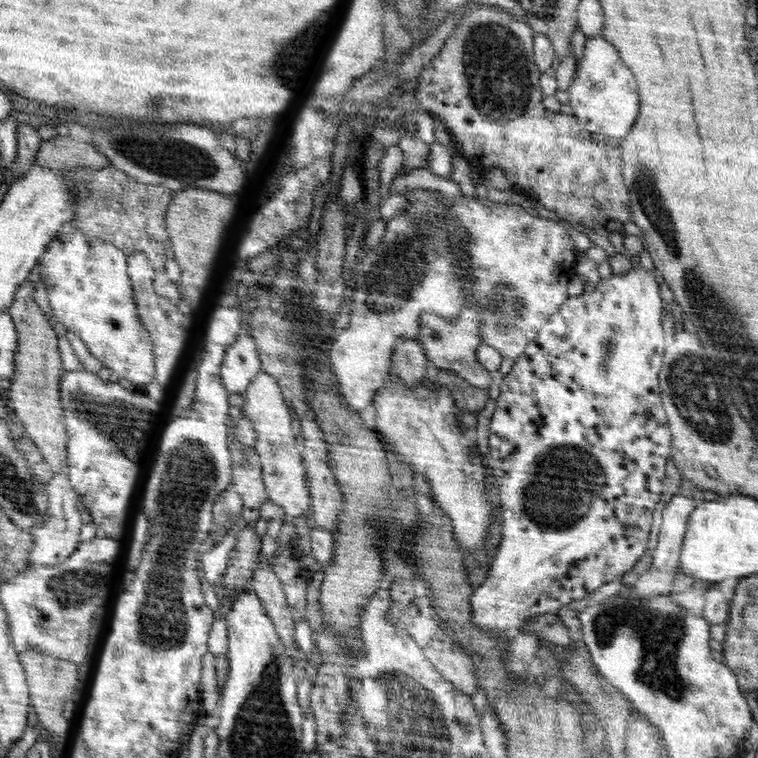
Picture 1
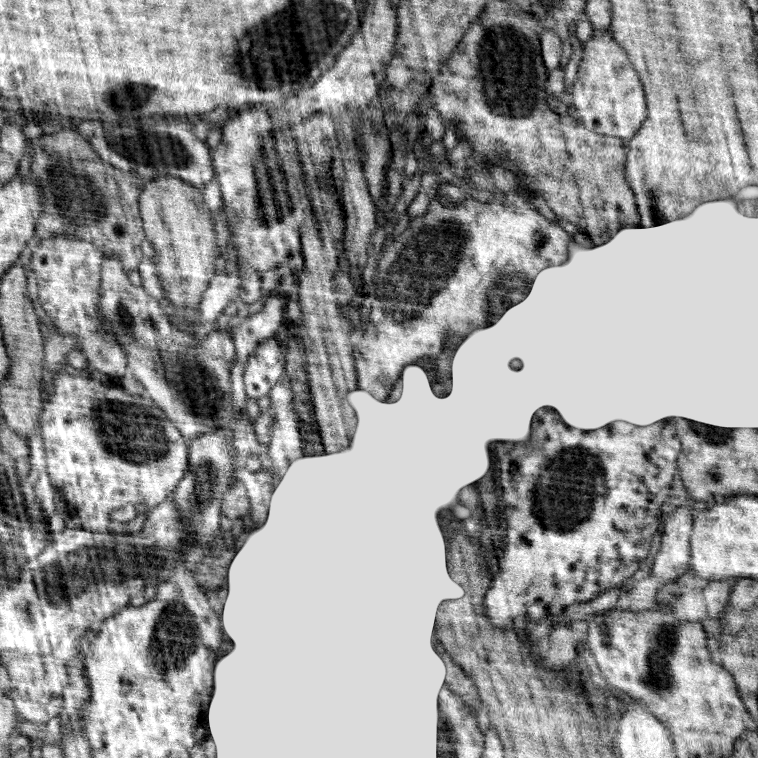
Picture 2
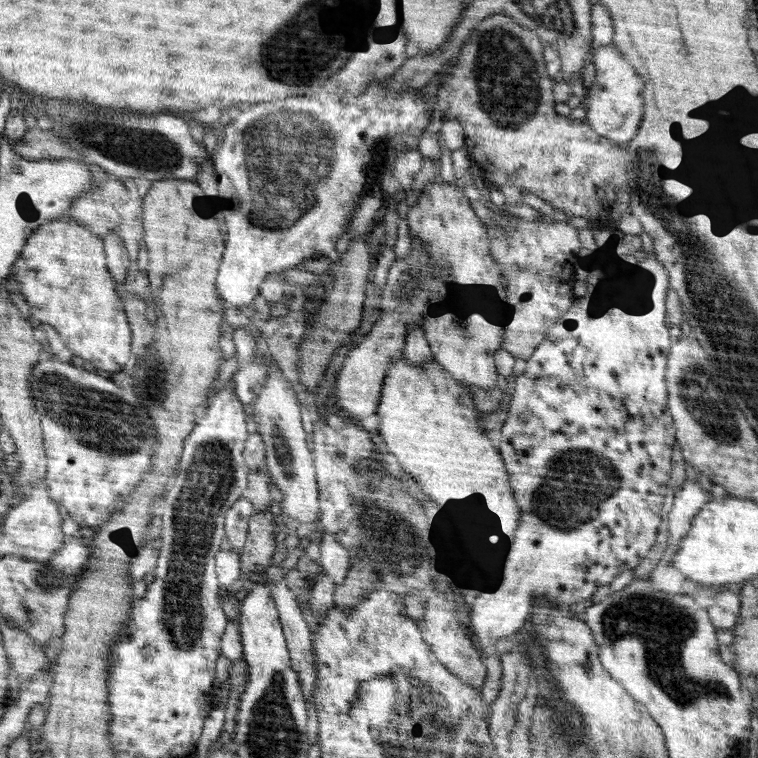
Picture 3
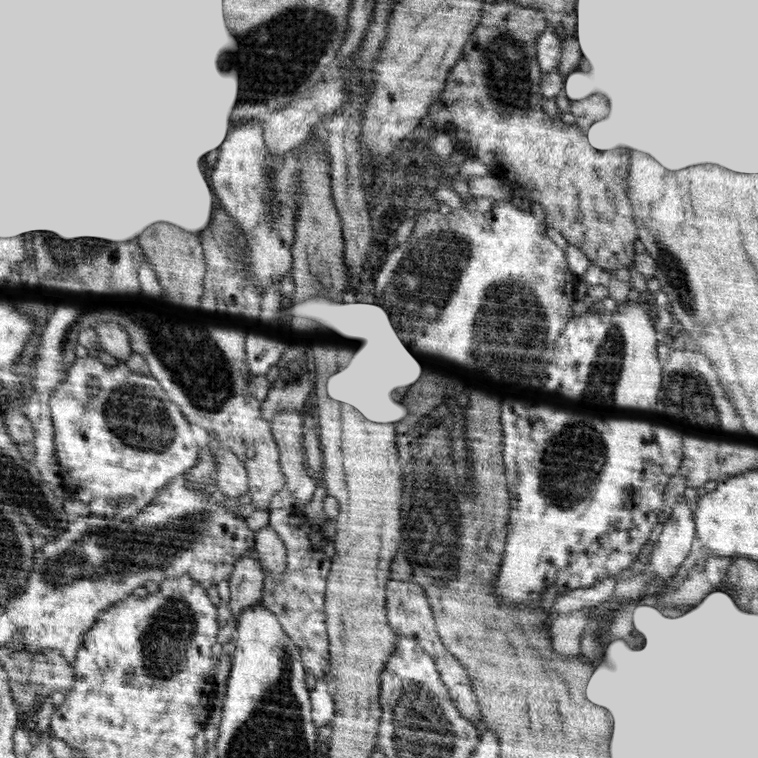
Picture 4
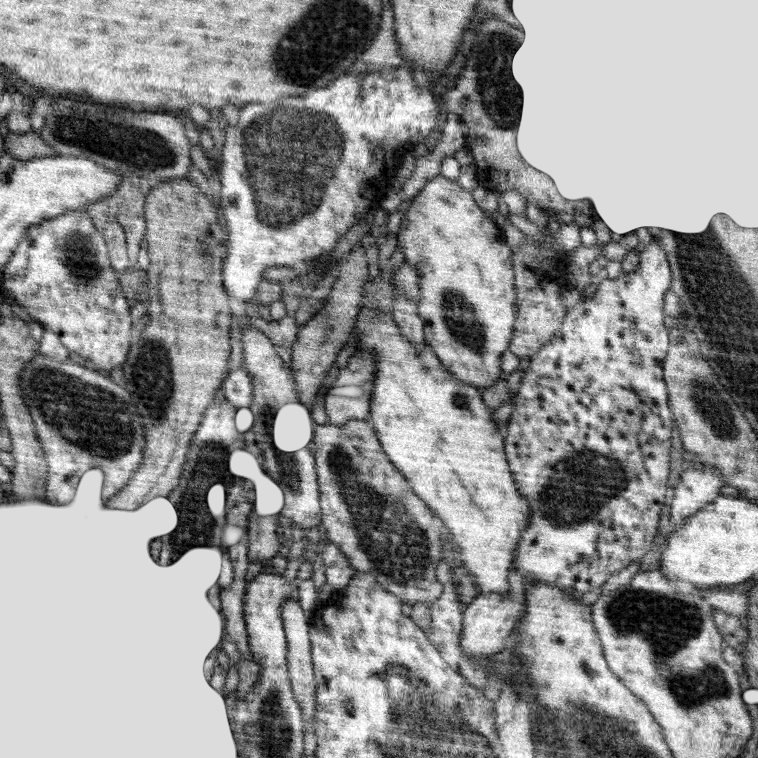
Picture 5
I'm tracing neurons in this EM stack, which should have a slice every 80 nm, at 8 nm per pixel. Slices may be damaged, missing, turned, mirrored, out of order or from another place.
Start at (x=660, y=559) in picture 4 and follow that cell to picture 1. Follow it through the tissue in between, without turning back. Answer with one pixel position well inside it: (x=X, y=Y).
(x=675, y=520)

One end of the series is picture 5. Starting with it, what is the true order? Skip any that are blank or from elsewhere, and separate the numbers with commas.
5, 3, 1, 2, 4

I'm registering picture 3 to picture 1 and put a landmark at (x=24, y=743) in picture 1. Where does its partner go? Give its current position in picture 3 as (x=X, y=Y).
(x=7, y=737)

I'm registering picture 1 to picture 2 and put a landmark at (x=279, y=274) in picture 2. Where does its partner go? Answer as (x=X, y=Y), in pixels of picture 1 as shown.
(x=247, y=262)

